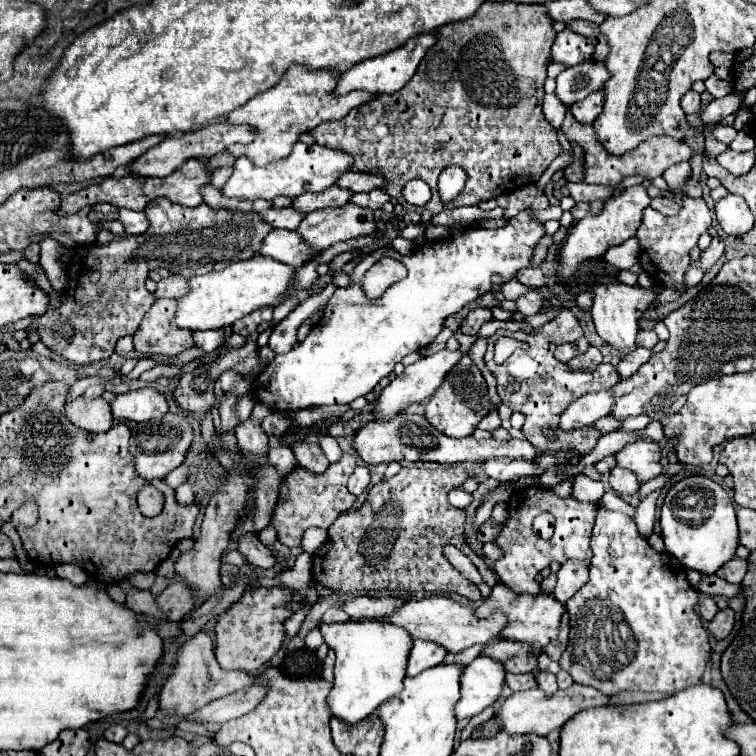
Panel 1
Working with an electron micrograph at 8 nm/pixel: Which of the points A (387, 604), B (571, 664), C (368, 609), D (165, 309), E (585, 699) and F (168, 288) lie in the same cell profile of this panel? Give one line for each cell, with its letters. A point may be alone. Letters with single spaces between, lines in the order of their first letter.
A C
B
D
E
F

